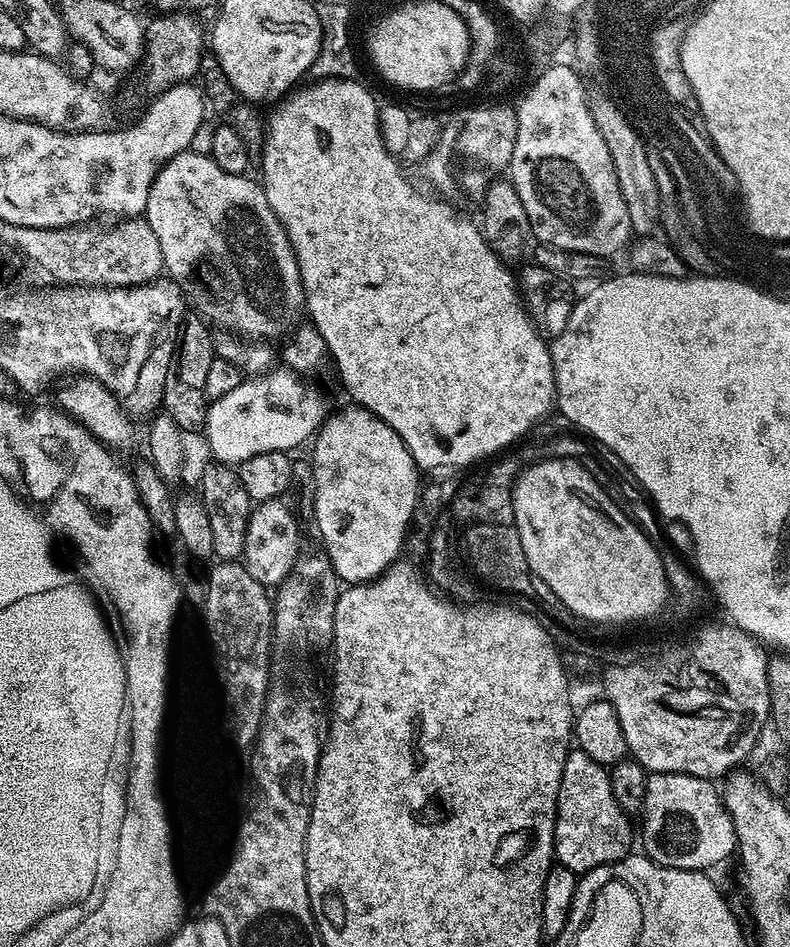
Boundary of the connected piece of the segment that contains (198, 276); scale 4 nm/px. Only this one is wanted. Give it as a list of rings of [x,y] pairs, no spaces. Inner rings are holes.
[[[191,150],[178,153],[170,162],[171,168],[172,176],[166,177],[167,175],[165,175],[155,185],[154,208],[156,204],[156,212],[149,211],[146,216],[150,230],[154,230],[154,234],[158,238],[158,246],[162,246],[162,258],[164,259],[164,268],[167,275],[180,282],[185,282],[184,280],[188,280],[193,276],[197,284],[196,300],[200,303],[201,308],[199,308],[199,311],[213,325],[219,326],[221,329],[227,329],[229,332],[237,333],[244,338],[251,338],[253,341],[263,342],[272,342],[275,336],[282,335],[284,331],[287,333],[301,319],[302,313],[305,311],[304,287],[300,281],[300,267],[296,261],[294,250],[288,241],[288,235],[284,227],[278,222],[274,212],[270,210],[270,202],[266,202],[263,187],[255,179],[253,179],[254,181],[248,180],[247,175],[226,174],[222,170],[222,166],[218,166],[213,162],[211,155],[203,156]]]

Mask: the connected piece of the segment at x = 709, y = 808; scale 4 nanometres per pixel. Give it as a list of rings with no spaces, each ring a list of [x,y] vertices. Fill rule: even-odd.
[[[651,773],[642,807],[644,825],[638,828],[639,843],[644,843],[643,855],[663,868],[688,868],[692,872],[712,870],[731,852],[733,855],[737,851],[734,822],[714,785],[712,780],[690,774]]]

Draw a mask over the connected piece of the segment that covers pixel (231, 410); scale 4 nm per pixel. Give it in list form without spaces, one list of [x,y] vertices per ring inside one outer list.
[[[276,366],[260,375],[249,375],[234,390],[211,401],[207,405],[208,425],[204,428],[211,457],[225,465],[239,466],[246,458],[254,458],[254,454],[291,453],[299,444],[307,445],[320,431],[326,409],[319,390],[308,388],[304,380],[307,379]]]

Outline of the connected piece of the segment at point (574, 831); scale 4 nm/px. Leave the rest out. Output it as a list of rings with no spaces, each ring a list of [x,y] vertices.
[[[579,750],[569,751],[566,762],[562,766],[562,778],[558,786],[558,798],[556,799],[556,825],[554,826],[554,856],[563,867],[577,874],[589,872],[603,864],[617,864],[633,851],[634,824],[630,821],[629,813],[614,798],[610,790],[610,778],[608,768],[603,764],[594,762],[584,752]]]

